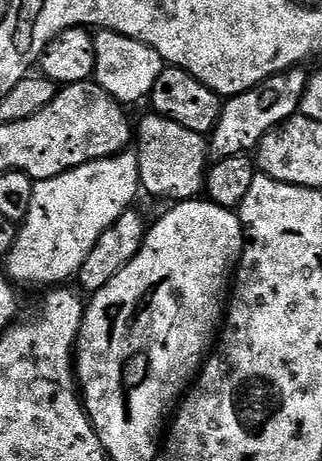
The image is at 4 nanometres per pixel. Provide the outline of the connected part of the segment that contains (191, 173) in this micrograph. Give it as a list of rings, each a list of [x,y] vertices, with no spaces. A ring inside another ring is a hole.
[[[147,112],[136,122],[136,153],[140,168],[140,186],[154,198],[171,198],[177,204],[194,200],[203,193],[208,169],[208,142],[205,137],[164,116]]]

